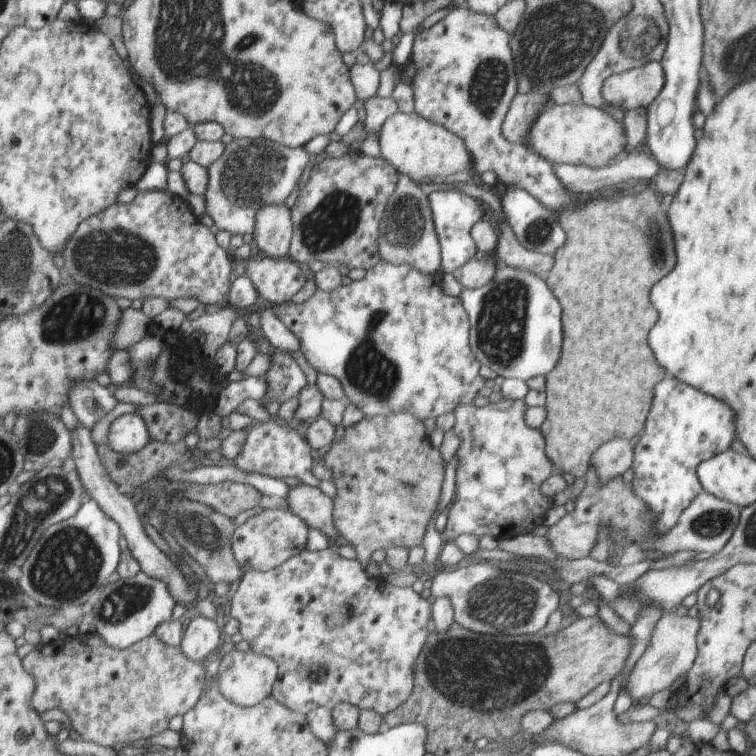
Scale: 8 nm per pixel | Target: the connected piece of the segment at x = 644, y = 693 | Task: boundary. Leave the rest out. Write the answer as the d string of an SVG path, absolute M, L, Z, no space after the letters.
M665 613L652 634L652 640L640 659L635 663L626 683L626 690L632 700L649 699L656 692L670 689L670 686L684 676L692 668L696 660L696 636L700 630L700 618L696 616L679 616L675 613Z

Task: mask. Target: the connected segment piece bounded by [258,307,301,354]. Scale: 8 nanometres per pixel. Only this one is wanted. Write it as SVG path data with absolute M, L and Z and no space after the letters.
M258 307L260 314L260 332L268 340L272 347L284 352L300 352L300 344L297 336L272 312L270 308Z

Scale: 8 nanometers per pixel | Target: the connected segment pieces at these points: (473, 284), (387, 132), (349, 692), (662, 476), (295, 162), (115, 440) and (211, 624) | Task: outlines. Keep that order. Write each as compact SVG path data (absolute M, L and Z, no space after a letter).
M487 256L482 260L474 258L469 260L464 266L454 270L452 274L458 283L462 285L462 288L474 290L482 288L482 286L488 284L494 278L496 268L498 267L497 264L493 256Z
M396 111L394 116L389 115L388 120L382 125L381 132L377 137L380 145L380 157L389 162L398 174L406 175L414 182L432 181L436 176L452 176L456 172L467 171L471 175L471 158L470 152L466 150L462 138L458 138L456 134L448 132L444 126L434 124L430 120L424 120L418 114L404 114Z
M328 546L318 552L302 552L295 554L286 562L276 568L267 571L255 571L250 569L241 578L240 582L231 592L230 616L240 622L240 634L250 644L250 650L256 654L263 654L270 657L278 666L278 680L274 682L271 695L290 708L292 712L307 715L318 707L333 709L337 704L353 704L360 710L374 710L376 714L385 717L389 712L396 711L402 703L413 694L413 670L416 659L422 652L422 647L432 631L431 604L428 602L428 594L419 594L412 587L399 588L388 584L384 577L368 578L364 570L364 564L358 559L342 558L338 551Z
M674 377L664 378L661 382L658 382L656 386L654 386L654 398L652 398L652 406L650 406L650 412L648 412L648 416L646 418L646 422L644 425L642 436L640 436L640 440L636 444L634 448L634 458L632 460L631 468L634 477L632 480L632 490L634 490L634 494L640 498L640 500L644 500L646 502L646 506L652 510L652 514L654 514L654 541L658 543L664 538L664 534L668 532L668 530L672 530L674 526L676 526L676 522L680 520L680 514L690 506L690 503L698 494L703 491L702 486L700 486L700 482L698 482L697 468L704 462L704 460L708 460L708 458L712 458L712 456L716 456L716 454L722 454L722 452L726 452L726 450L732 450L732 443L736 440L736 422L734 422L734 418L732 418L732 412L730 412L730 408L726 406L726 404L722 404L716 396L712 396L710 394L706 394L681 380L678 380Z
M234 139L226 145L224 154L208 168L208 182L204 200L206 214L215 222L215 230L228 230L232 234L250 234L254 230L256 210L264 204L286 204L294 184L306 166L313 164L311 157L302 147L288 148L264 139Z
M134 413L118 416L111 423L109 432L105 436L110 449L120 454L138 452L151 439L152 436L148 434L148 428L146 428L144 420Z
M196 614L185 623L185 630L179 644L182 654L192 662L201 662L214 648L226 641L215 620Z

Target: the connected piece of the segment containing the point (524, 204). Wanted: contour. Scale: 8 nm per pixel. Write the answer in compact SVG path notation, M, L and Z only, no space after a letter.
M507 187L506 194L500 200L502 210L514 236L518 238L518 242L532 252L539 252L554 256L558 252L558 248L564 246L566 242L566 234L558 222L558 214L546 208L545 205L532 196L526 190L518 187Z

